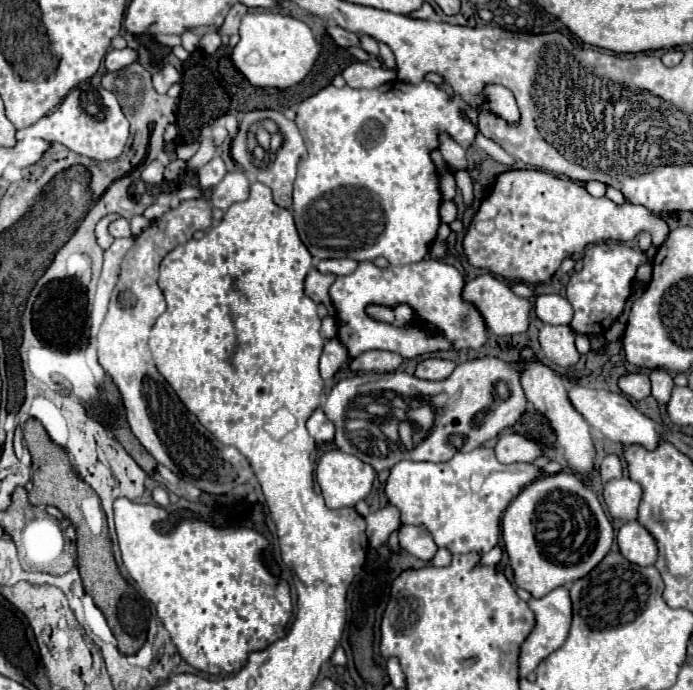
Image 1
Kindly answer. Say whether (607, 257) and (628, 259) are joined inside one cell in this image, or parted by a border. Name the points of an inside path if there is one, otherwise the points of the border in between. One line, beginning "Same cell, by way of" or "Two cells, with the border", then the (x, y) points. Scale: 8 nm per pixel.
Same cell, by way of (618, 259)

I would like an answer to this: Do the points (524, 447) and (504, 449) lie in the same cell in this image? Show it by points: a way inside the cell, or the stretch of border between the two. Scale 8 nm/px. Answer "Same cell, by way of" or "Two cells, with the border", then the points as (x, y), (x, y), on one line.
Same cell, by way of (505, 456)

